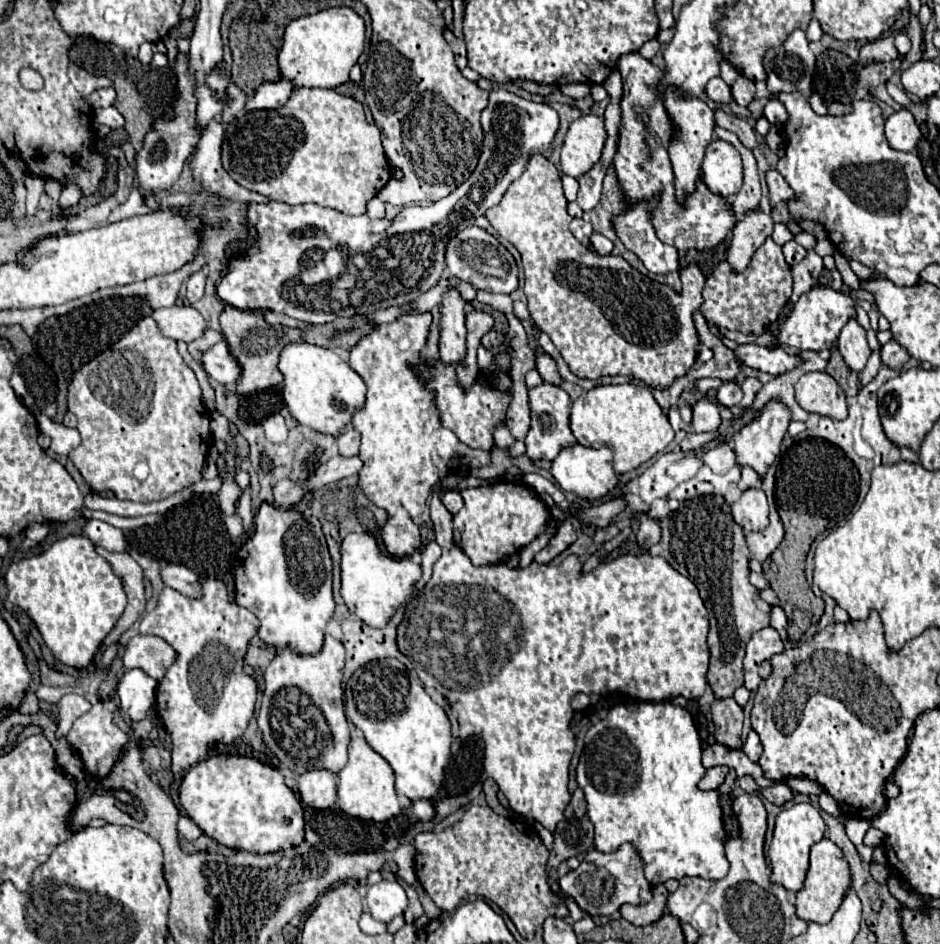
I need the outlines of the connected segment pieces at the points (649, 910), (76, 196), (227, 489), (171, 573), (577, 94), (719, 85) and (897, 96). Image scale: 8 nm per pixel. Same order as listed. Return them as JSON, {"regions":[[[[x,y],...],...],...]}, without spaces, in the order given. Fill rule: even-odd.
{"regions":[[[[656,884],[652,888],[652,900],[648,904],[620,906],[620,914],[622,914],[622,918],[632,922],[634,926],[646,926],[646,924],[656,922],[664,914],[666,900],[668,900],[668,890],[664,888],[664,884]]],[[[66,184],[66,186],[62,186],[62,194],[60,194],[58,202],[62,208],[68,208],[68,206],[78,204],[80,198],[82,198],[82,188],[78,184]]],[[[232,476],[224,478],[224,484],[222,484],[220,492],[218,492],[218,498],[220,498],[220,508],[222,508],[224,514],[234,514],[236,512],[234,502],[240,498],[240,488],[234,482]]],[[[164,566],[162,568],[162,580],[166,586],[182,592],[184,596],[190,598],[198,598],[200,596],[200,586],[198,586],[198,574],[194,574],[190,568],[186,566]]],[[[564,84],[564,86],[560,86],[560,92],[578,100],[590,92],[590,86],[588,84]]],[[[712,78],[706,86],[706,94],[712,102],[716,102],[718,106],[720,104],[728,104],[732,100],[732,94],[730,94],[730,86],[722,80],[722,78]]],[[[888,82],[886,84],[886,88],[888,88],[888,94],[900,104],[900,106],[904,106],[904,108],[908,108],[908,106],[912,106],[912,100],[908,98],[908,94],[902,90],[902,88],[898,88],[898,86],[894,86],[892,82]]]]}

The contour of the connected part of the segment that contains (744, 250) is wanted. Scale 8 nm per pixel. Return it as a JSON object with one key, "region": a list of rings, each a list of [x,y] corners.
{"region":[[[750,210],[750,214],[744,214],[744,218],[736,222],[728,250],[728,262],[736,272],[742,272],[748,266],[754,252],[772,234],[772,226],[772,218],[762,210]]]}

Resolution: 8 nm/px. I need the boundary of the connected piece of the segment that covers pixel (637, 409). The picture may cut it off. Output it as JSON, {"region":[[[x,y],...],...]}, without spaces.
{"region":[[[608,384],[596,386],[578,396],[570,412],[570,430],[578,444],[588,448],[610,448],[614,452],[614,472],[624,474],[658,452],[662,452],[674,438],[674,430],[646,386]]]}

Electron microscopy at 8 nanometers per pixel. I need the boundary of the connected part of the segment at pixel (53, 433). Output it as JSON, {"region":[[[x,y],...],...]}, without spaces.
{"region":[[[44,414],[38,416],[38,428],[40,428],[40,432],[44,432],[44,434],[48,434],[52,438],[50,450],[56,452],[56,454],[60,454],[60,456],[68,456],[70,450],[74,450],[74,448],[80,446],[80,434],[78,434],[78,430],[66,428],[62,424],[54,424]]]}

